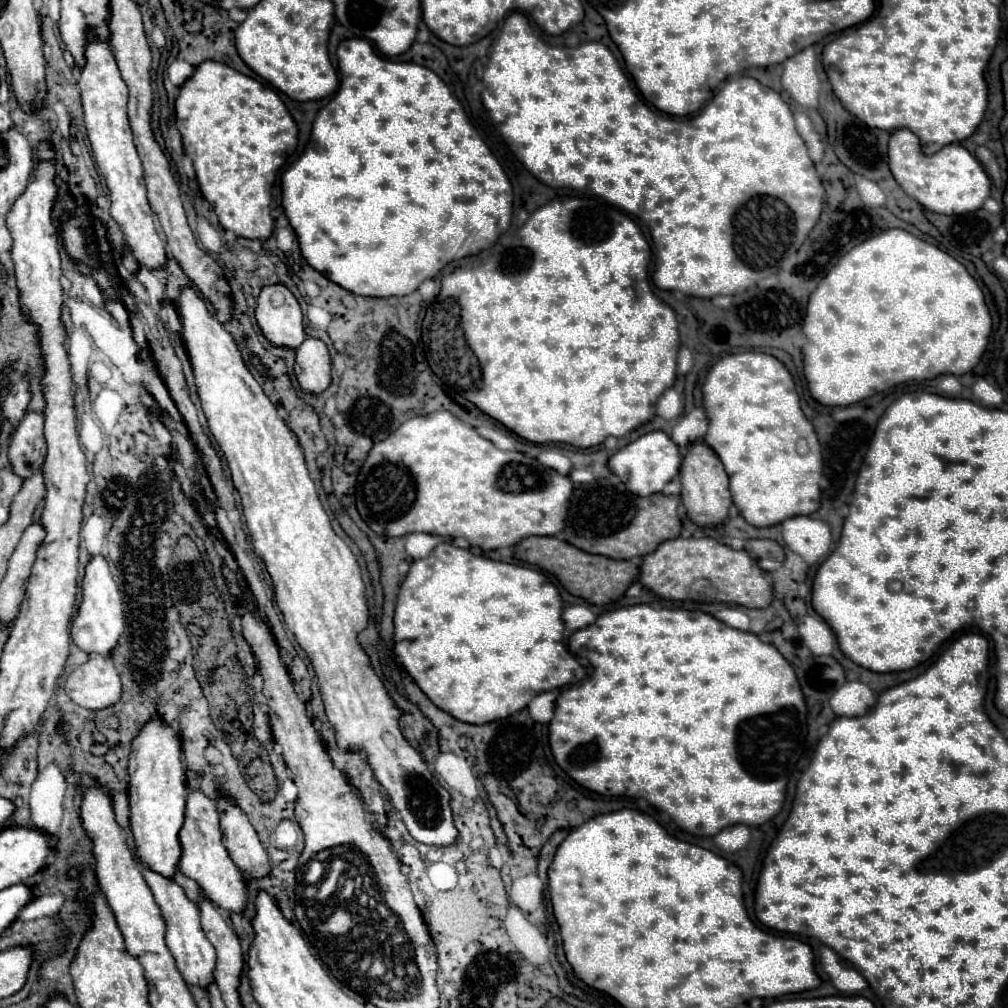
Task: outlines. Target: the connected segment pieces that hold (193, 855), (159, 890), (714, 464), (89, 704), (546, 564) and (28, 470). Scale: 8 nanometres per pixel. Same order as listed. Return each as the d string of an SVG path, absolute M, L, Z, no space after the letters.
M191 791L187 799L185 809L185 823L179 833L179 841L183 847L179 869L185 877L199 883L205 897L217 905L219 909L225 909L227 913L243 913L247 905L247 887L245 879L231 861L225 845L223 845L223 833L219 825L219 813L215 803L205 797L201 791Z
M147 867L141 869L141 875L143 879L147 881L149 889L153 891L153 897L155 897L155 903L159 905L161 909L161 917L167 925L167 933L165 933L165 941L167 941L167 947L171 951L171 955L175 957L175 963L177 963L177 971L183 975L185 983L191 985L191 987L201 987L201 989L207 989L215 977L215 963L217 963L217 957L215 957L215 949L213 945L207 941L205 933L203 933L203 927L199 923L199 909L195 903L191 903L187 897L185 897L185 891L173 881L173 879L165 879L165 877L159 877L157 873L151 873Z
M703 439L693 443L691 451L683 457L679 479L683 485L681 501L691 521L695 521L697 525L719 525L727 519L729 509L733 505L731 493L729 493L729 477L723 469L721 459L715 455L715 451L709 445L705 445Z
M89 655L87 663L67 675L65 693L85 709L105 709L119 703L121 677L111 659Z
M527 537L517 545L517 557L531 565L547 569L561 581L561 585L571 595L583 597L593 605L607 605L619 601L629 589L629 585L635 583L639 577L639 565L635 565L633 561L615 561L611 557L591 555L563 541L561 537Z
M27 411L19 421L19 427L9 445L9 461L23 479L31 477L39 469L47 455L47 443L43 435L43 415Z

